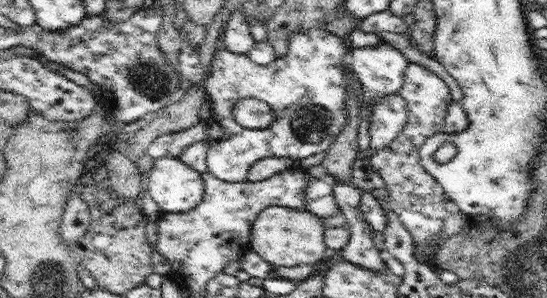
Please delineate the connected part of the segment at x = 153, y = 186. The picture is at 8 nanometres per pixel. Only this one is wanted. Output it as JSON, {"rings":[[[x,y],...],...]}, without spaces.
{"rings":[[[180,157],[154,159],[147,186],[149,195],[163,213],[190,211],[203,200],[202,174],[187,166]]]}

